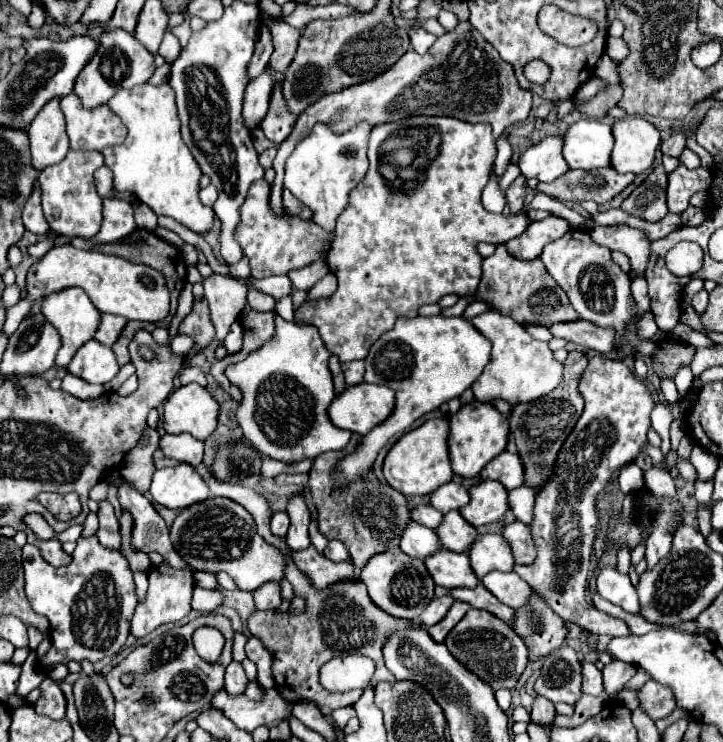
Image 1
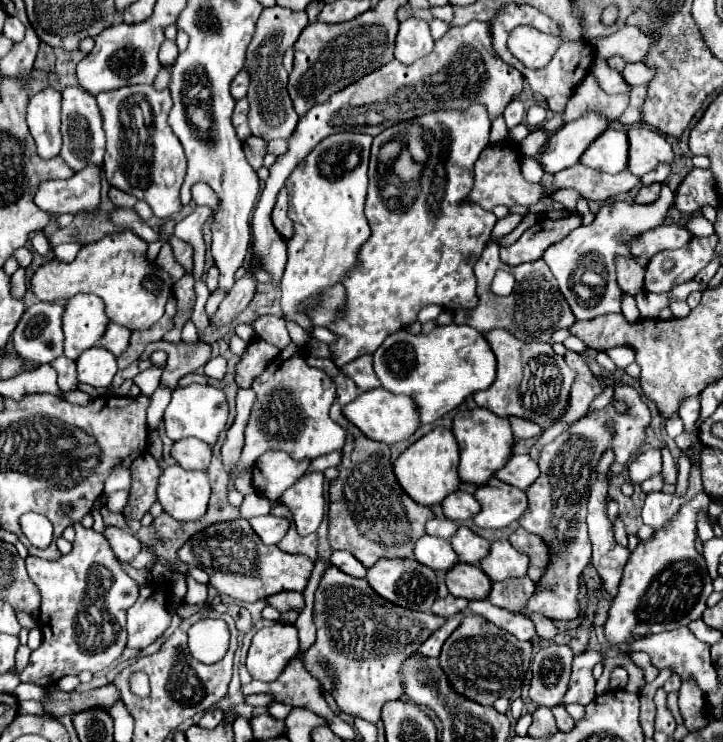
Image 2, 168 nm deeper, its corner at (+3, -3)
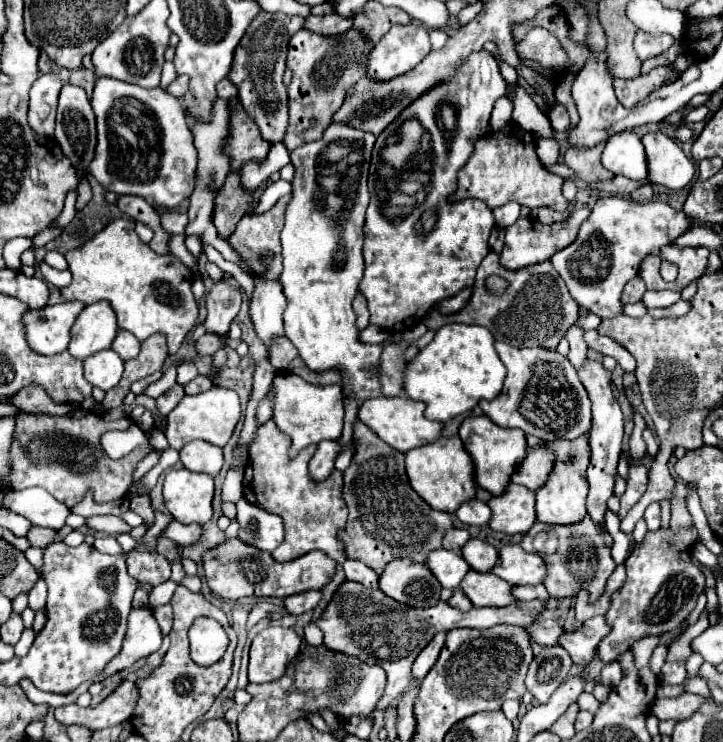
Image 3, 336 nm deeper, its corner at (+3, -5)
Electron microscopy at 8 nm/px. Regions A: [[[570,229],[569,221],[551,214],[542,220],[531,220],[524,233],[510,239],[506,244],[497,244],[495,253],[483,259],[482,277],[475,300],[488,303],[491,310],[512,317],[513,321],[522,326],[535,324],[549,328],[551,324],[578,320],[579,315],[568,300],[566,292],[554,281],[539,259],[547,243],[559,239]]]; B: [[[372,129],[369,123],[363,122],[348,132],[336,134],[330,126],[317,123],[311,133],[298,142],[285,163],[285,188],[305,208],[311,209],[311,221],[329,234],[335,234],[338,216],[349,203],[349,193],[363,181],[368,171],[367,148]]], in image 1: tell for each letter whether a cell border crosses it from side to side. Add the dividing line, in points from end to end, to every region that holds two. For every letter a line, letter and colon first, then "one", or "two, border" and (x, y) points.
A: two, border (505, 244), (506, 250), (513, 256), (525, 259), (538, 258)
B: one

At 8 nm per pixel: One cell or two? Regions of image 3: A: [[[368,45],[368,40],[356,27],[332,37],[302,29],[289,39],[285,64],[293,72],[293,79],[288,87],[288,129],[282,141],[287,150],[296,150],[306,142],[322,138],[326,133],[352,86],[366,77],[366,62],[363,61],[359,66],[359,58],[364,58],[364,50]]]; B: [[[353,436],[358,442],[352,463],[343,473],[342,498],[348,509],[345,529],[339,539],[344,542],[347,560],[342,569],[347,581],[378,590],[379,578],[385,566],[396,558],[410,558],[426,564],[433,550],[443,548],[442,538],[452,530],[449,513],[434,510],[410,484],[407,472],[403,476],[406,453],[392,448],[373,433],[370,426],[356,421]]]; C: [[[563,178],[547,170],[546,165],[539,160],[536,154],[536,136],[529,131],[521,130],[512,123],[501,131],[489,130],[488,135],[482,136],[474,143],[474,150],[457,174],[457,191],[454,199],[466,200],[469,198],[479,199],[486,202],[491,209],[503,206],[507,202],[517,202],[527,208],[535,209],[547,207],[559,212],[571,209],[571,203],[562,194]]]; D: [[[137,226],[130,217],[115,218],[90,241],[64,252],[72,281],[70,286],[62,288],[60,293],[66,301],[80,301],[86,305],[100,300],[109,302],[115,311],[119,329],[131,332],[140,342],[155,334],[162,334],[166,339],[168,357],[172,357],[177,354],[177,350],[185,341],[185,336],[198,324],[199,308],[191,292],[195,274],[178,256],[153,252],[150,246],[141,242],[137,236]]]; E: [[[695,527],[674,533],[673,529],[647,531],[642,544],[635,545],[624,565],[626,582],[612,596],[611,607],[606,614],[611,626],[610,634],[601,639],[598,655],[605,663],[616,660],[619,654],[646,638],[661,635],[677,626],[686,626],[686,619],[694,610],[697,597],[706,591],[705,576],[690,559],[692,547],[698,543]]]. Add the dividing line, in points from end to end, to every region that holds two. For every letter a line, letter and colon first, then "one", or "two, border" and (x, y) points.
A: one
B: two, border (347, 559), (361, 559), (379, 575)
C: one
D: one
E: one

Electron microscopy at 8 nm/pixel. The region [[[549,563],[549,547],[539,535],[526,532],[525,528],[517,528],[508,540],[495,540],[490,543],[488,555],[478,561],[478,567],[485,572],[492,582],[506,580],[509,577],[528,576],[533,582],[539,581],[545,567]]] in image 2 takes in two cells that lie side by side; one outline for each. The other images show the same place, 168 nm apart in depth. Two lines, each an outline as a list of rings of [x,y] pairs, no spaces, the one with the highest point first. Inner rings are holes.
[[[519,527],[509,536],[508,542],[517,551],[526,554],[529,558],[526,575],[535,583],[539,581],[549,563],[549,547],[545,545],[545,541],[539,535],[531,534],[526,532],[525,528]]]
[[[505,539],[491,542],[488,555],[478,561],[478,567],[492,582],[526,576],[528,564],[529,558],[526,554],[517,551]]]

